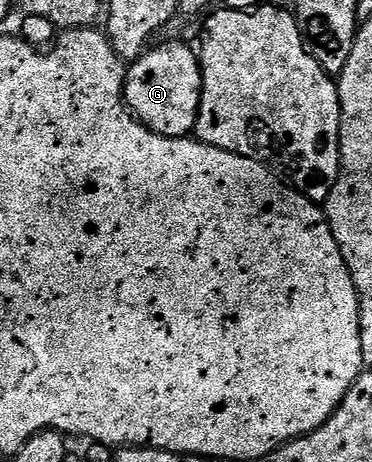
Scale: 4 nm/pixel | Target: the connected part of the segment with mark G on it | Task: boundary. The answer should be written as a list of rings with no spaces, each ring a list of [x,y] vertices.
[[[164,43],[144,52],[127,68],[124,80],[124,102],[129,111],[154,133],[183,139],[196,129],[204,72],[200,70],[197,52],[184,43]]]

